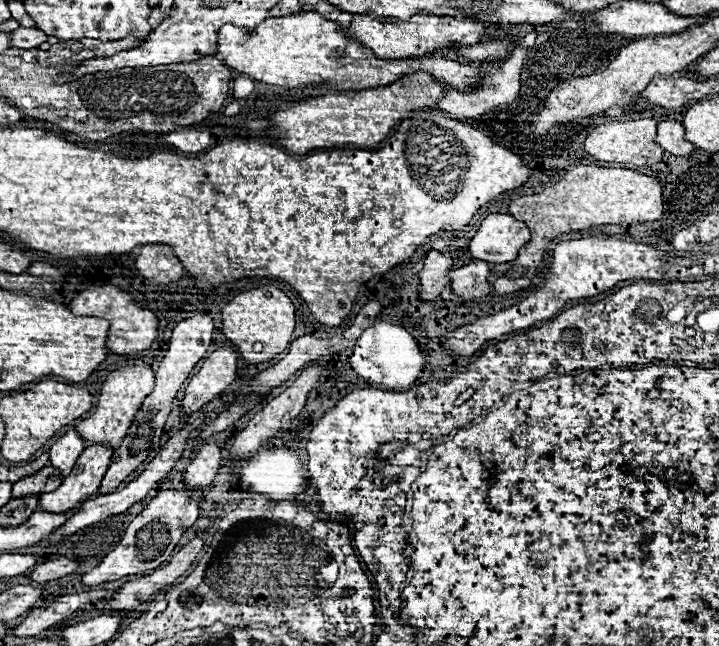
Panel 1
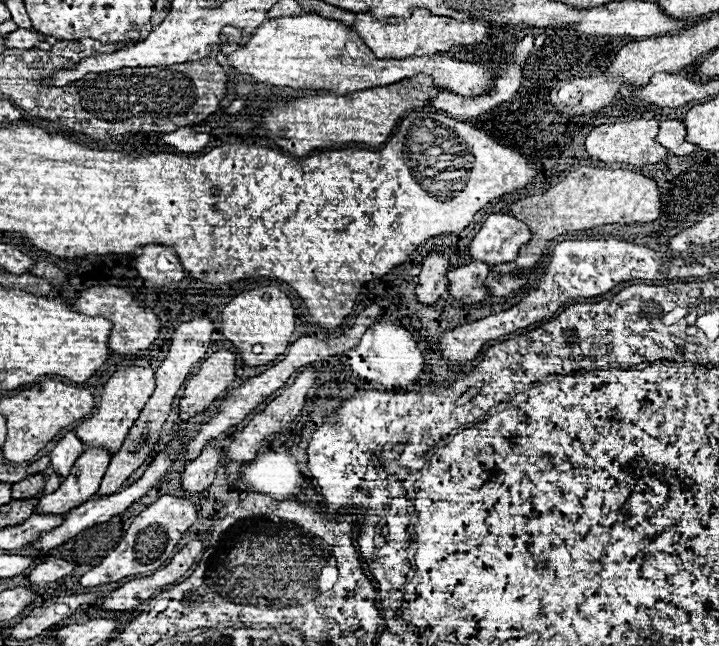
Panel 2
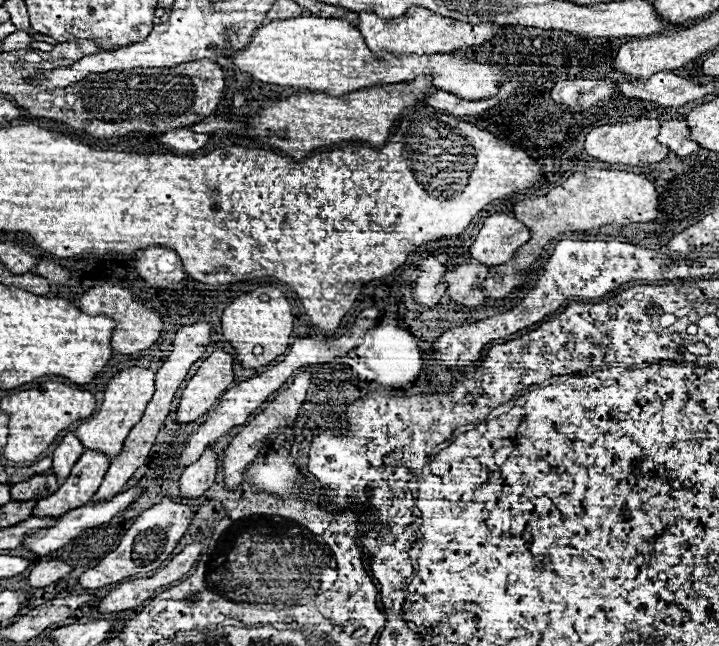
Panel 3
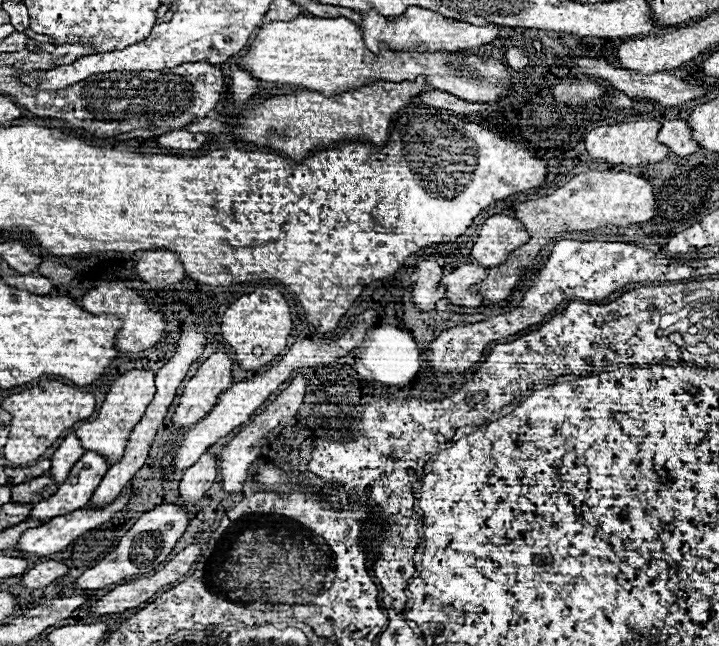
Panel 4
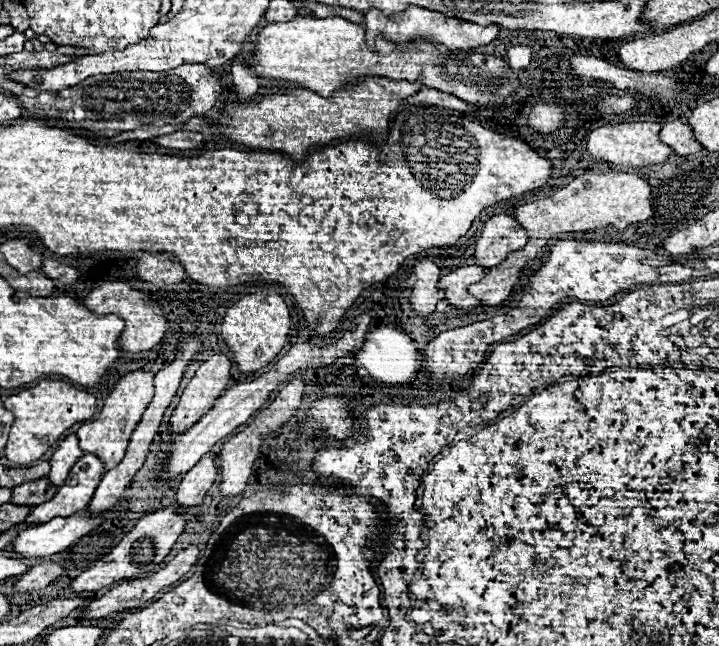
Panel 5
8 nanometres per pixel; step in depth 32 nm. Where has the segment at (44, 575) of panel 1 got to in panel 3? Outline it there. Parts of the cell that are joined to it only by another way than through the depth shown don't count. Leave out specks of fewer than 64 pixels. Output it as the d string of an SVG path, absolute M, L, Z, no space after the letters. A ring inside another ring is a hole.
M42 560L32 568L26 582L32 588L44 588L70 572L72 572L72 566L68 566L64 560Z

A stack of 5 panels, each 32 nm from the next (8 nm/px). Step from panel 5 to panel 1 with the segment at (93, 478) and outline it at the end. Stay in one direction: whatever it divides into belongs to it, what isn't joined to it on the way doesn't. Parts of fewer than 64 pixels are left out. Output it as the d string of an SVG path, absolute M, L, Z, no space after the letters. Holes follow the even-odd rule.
M108 444L88 446L62 484L54 492L40 496L40 508L46 508L48 512L66 512L66 508L74 508L82 496L88 496L100 486L112 452L114 450Z

